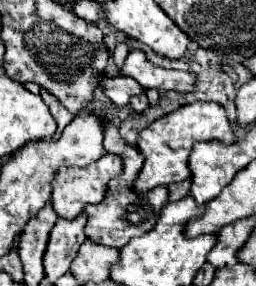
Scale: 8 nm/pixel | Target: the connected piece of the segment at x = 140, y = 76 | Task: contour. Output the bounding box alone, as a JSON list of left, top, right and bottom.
[118,50,194,92]

